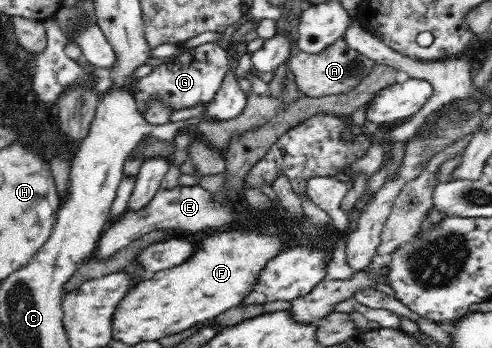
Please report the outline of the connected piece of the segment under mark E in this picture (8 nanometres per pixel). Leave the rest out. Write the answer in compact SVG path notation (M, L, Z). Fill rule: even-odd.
M179 184L172 189L160 189L143 207L136 210L126 210L119 218L108 225L97 242L90 258L96 261L109 261L115 253L127 247L132 241L143 237L156 229L179 228L187 231L198 231L205 227L234 225L239 221L237 213L231 206L213 204L209 191L197 185Z

